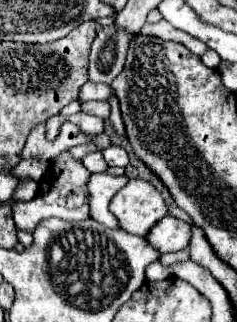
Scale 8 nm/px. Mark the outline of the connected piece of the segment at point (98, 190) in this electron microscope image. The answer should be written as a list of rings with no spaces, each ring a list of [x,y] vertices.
[[[92,174],[88,180],[88,204],[90,218],[104,224],[106,228],[120,228],[116,216],[108,210],[112,194],[118,192],[128,182],[128,176],[110,176],[110,174]]]

